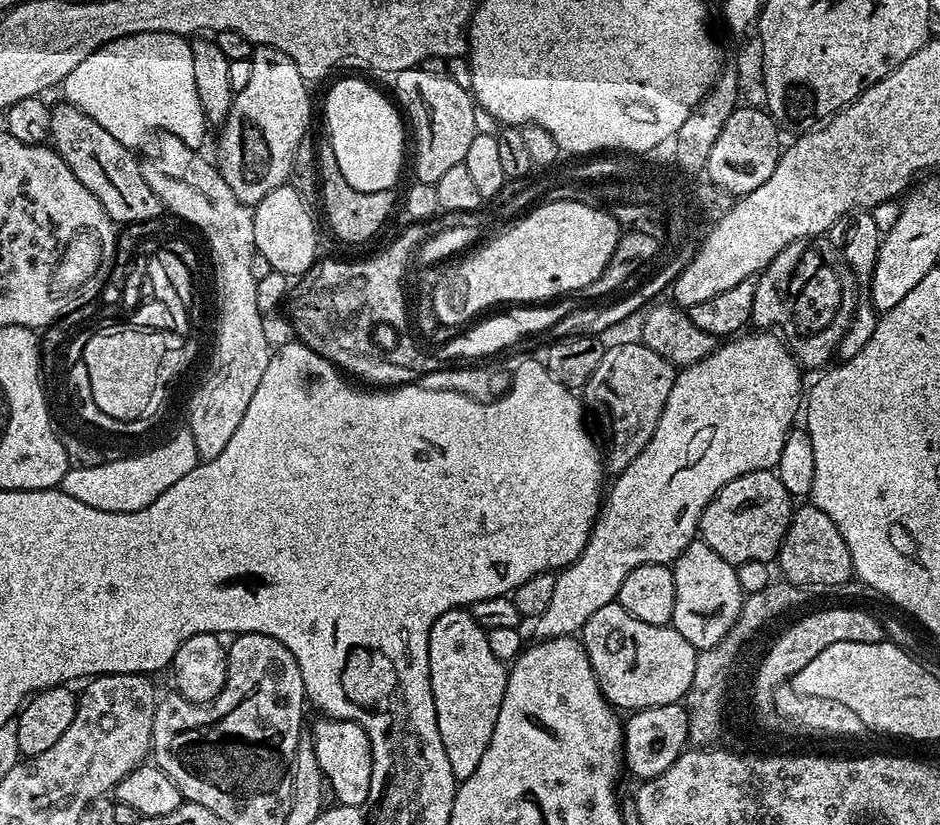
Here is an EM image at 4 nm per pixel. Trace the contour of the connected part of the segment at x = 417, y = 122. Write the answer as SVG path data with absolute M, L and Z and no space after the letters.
M417 66L395 73L394 80L395 99L410 125L411 135L412 132L416 135L415 179L436 184L438 178L446 174L446 170L464 162L466 150L477 134L474 112L478 105L471 91L460 86L447 74L430 74Z

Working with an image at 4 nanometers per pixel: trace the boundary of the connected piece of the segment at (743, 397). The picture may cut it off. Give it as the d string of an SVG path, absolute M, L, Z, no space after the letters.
M752 330L725 339L706 358L679 369L674 386L670 386L670 398L666 398L666 406L662 406L662 418L658 418L658 426L654 426L654 434L650 434L650 442L646 442L642 454L613 479L616 481L603 497L600 515L596 517L596 525L592 527L582 554L578 554L573 564L556 572L550 603L534 620L535 635L541 640L576 636L595 612L619 597L622 582L626 582L630 570L651 564L671 566L676 563L682 550L697 539L705 506L726 482L734 482L734 478L742 478L742 474L775 469L782 446L793 431L795 424L792 423L798 420L802 408L800 375L802 369L788 351L787 344L768 330Z

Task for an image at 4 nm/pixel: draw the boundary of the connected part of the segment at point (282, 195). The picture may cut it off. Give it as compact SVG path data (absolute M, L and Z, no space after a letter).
M291 183L270 190L262 202L254 205L254 242L256 250L270 262L273 272L289 278L299 278L309 272L318 259L316 253L316 220L312 217L309 201L303 200Z

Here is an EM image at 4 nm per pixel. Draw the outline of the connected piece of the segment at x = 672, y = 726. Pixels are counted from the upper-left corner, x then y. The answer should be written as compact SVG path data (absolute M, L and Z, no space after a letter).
M683 703L666 706L650 706L637 708L631 713L624 726L624 764L643 782L650 778L658 778L689 747L688 743L688 709Z

